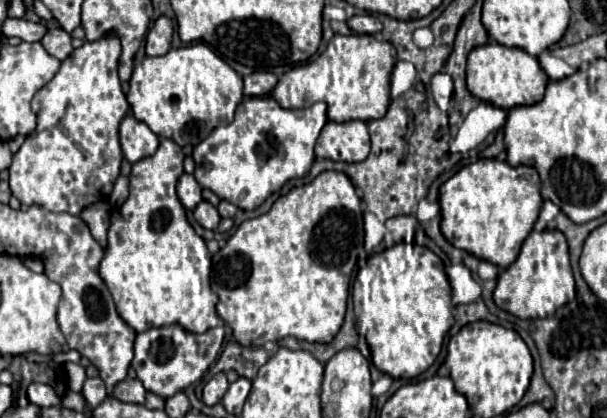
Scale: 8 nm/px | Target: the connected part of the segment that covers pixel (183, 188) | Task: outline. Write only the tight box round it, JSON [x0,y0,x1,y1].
[176,175,202,209]

